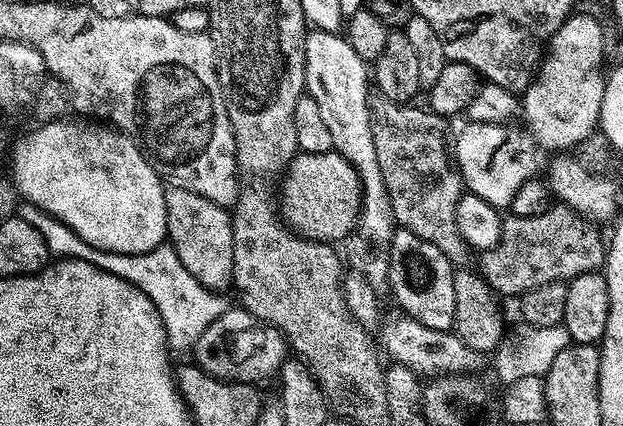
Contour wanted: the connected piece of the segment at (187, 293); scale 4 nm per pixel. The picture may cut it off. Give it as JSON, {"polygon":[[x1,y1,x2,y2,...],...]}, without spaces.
{"polygon":[[169,244,139,255,119,253,119,272,116,276,144,292,157,308,162,318,164,339,172,351,192,349,209,324,229,308,224,295,201,285]]}

